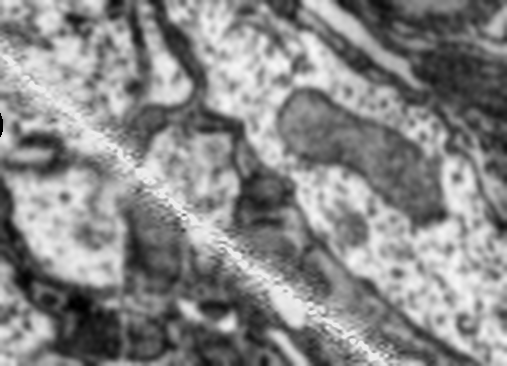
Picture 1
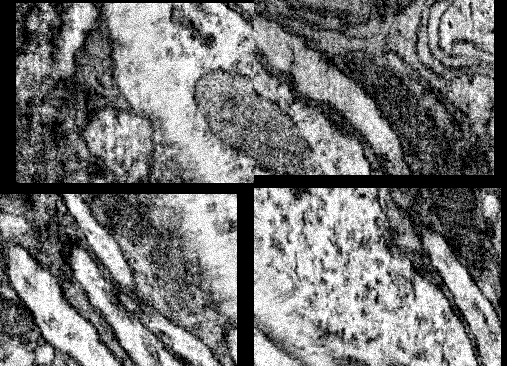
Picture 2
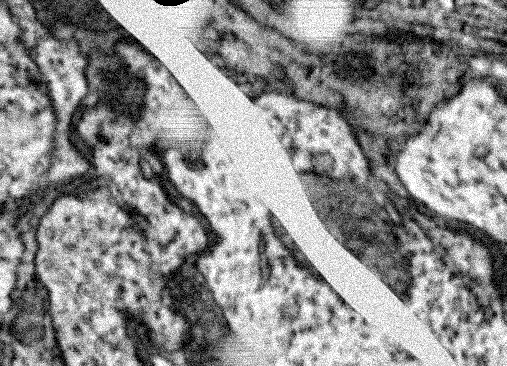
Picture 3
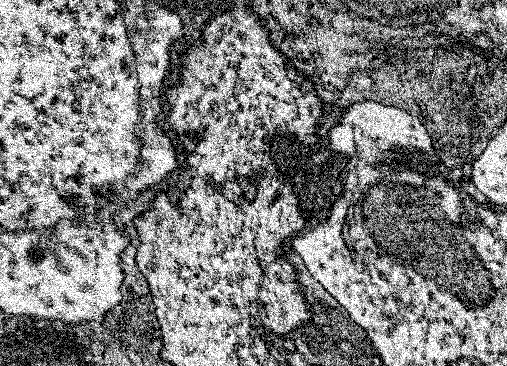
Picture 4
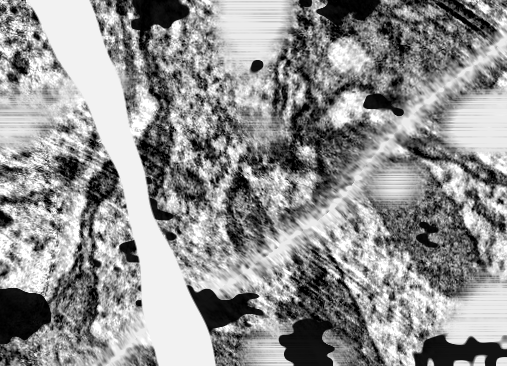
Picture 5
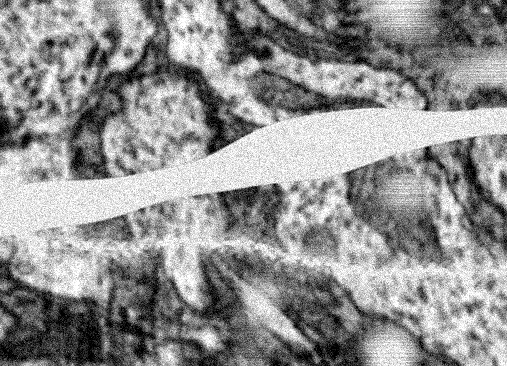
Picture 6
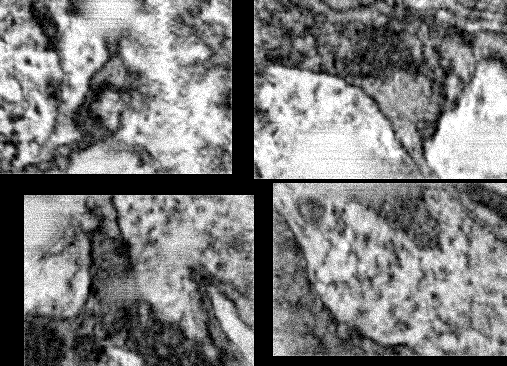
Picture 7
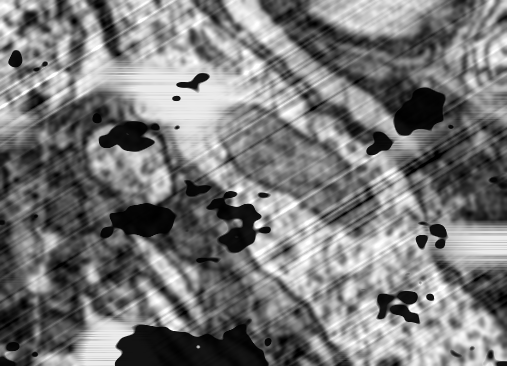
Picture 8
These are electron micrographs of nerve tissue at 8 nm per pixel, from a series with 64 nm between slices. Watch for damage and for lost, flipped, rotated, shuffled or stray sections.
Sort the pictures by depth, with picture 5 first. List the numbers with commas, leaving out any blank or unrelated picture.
5, 4, 3, 7, 6, 1, 8, 2

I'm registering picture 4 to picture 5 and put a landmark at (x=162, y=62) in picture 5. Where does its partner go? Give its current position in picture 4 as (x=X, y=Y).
(x=183, y=102)

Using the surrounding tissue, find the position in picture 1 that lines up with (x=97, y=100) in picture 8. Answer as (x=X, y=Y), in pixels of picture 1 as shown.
(x=159, y=105)

